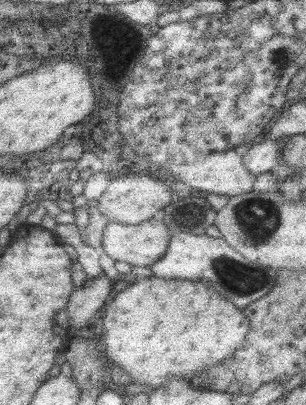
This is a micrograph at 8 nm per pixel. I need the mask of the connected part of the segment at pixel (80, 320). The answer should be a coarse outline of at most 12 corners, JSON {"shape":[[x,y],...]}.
{"shape":[[101,274],[72,290],[69,327],[90,326],[112,284]]}

